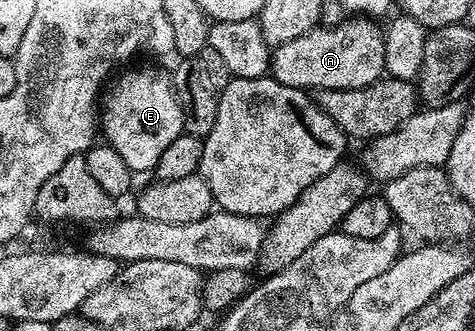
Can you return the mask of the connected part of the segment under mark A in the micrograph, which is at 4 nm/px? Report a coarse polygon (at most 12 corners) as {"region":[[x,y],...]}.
{"region":[[349,16],[276,47],[271,76],[306,92],[385,74],[380,25]]}

